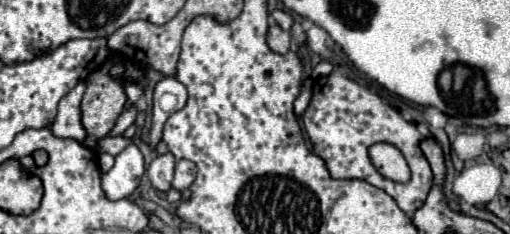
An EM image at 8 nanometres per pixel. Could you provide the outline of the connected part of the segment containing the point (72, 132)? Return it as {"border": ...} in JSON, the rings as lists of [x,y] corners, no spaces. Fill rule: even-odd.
{"border":[[[78,82],[58,104],[56,120],[52,122],[50,130],[56,138],[72,138],[82,142],[86,138],[86,130],[80,122],[80,100],[86,90],[86,82]]]}

